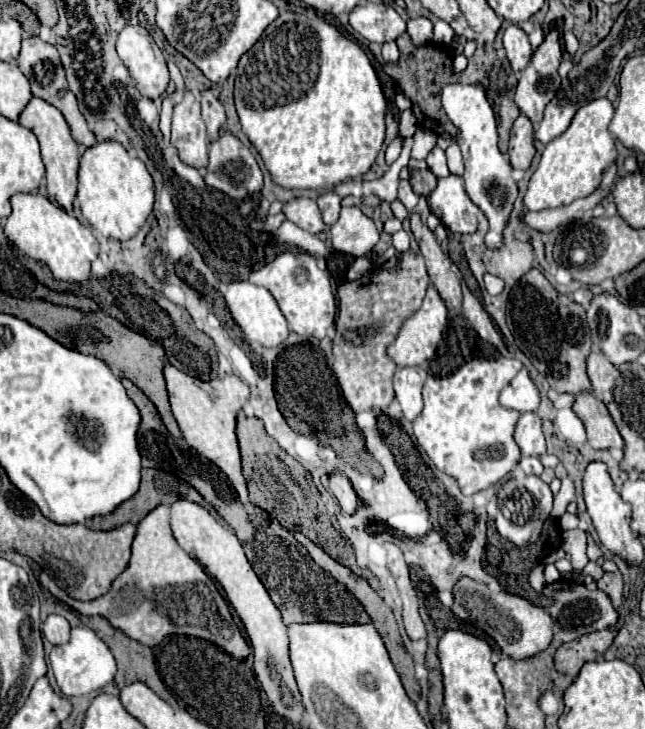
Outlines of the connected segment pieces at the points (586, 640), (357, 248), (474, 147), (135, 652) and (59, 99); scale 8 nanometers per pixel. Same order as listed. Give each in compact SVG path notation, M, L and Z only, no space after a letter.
M609 628L609 630L587 634L587 636L581 636L579 640L563 644L555 654L555 670L575 680L583 664L597 660L599 656L605 654L605 650L613 644L615 634L617 634L617 628L615 630Z
M357 206L343 208L329 234L333 248L349 256L365 256L379 240L379 232L373 220L367 218Z
M449 84L443 88L443 110L457 128L457 144L465 160L465 190L469 198L483 210L489 220L489 232L485 234L485 246L495 250L503 244L503 228L513 212L517 200L517 184L513 180L513 168L509 160L497 148L497 120L487 102L485 90L471 84Z
M91 616L91 618L83 618L83 624L85 626L89 626L91 630L95 630L97 632L97 636L109 646L109 650L113 652L113 656L115 656L115 660L117 660L117 676L115 676L115 684L117 684L117 688L123 688L123 686L127 686L127 684L131 684L131 682L143 682L143 684L147 684L157 696L161 696L165 702L169 702L171 706L177 706L177 702L175 702L175 698L169 694L169 690L165 688L165 684L161 682L161 678L159 678L159 674L157 674L157 668L155 668L155 660L153 660L153 652L147 648L147 646L141 646L139 642L135 642L135 640L131 640L129 636L125 636L121 630L115 630L105 618L101 618L101 616Z
M27 36L27 38L23 38L23 48L21 48L21 54L19 54L19 58L17 58L17 66L19 66L19 70L27 76L29 84L31 84L33 96L37 96L37 98L41 98L41 100L45 100L45 102L49 102L51 106L55 106L55 108L61 110L61 114L65 116L65 120L67 120L67 124L69 124L69 128L71 128L73 138L75 138L79 144L83 144L85 148L95 146L95 144L97 144L95 134L89 130L83 114L81 114L79 108L77 108L77 98L75 98L75 94L73 94L73 92L69 90L69 86L67 86L65 70L63 70L61 60L59 60L59 52L57 52L51 44L43 42L41 38L37 38L37 36Z

